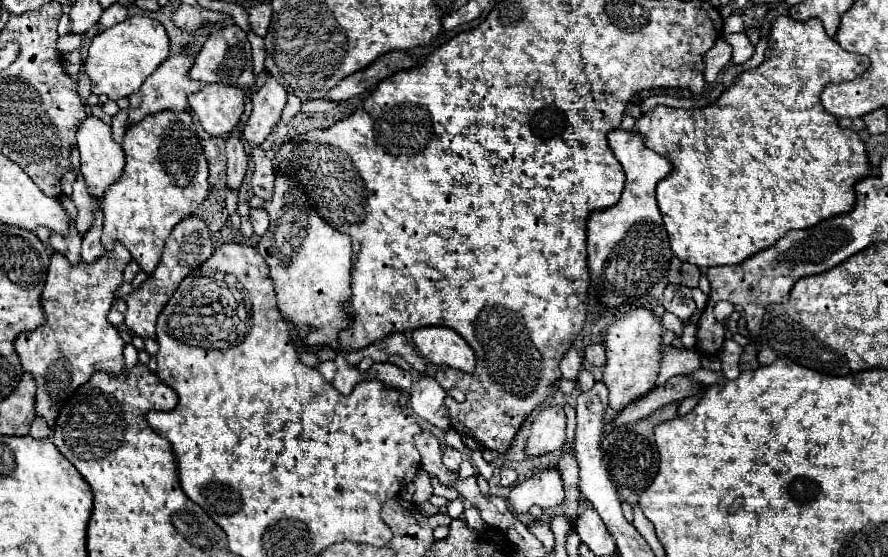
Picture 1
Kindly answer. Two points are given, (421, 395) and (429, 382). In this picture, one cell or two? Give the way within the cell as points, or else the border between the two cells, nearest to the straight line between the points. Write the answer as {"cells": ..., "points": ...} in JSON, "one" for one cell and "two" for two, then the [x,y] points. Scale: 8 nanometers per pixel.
{"cells":"one","points":[[429,391]]}

